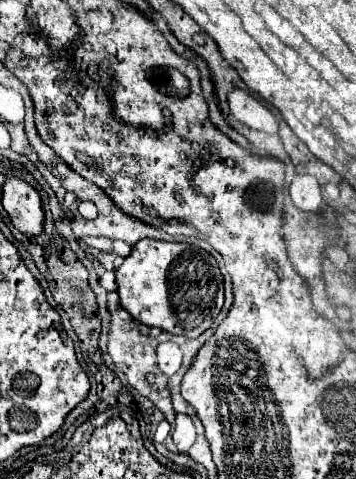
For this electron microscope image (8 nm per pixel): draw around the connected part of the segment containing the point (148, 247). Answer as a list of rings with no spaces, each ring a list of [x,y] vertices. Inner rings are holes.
[[[141,240],[115,270],[121,306],[141,324],[157,326],[169,334],[201,336],[217,318],[225,302],[223,274],[217,260],[199,246]]]

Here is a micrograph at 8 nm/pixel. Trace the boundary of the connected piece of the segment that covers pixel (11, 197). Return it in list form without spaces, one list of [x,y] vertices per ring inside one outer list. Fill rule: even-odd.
[[[9,178],[3,188],[3,208],[13,226],[25,236],[39,236],[43,232],[45,214],[39,192],[19,178]]]

